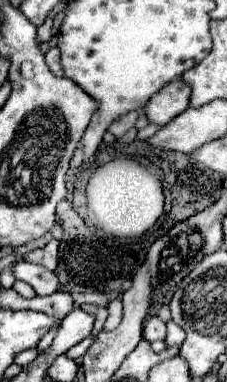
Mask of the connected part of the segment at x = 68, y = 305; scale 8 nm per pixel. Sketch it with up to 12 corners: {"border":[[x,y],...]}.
{"border":[[72,294],[36,296],[30,310],[64,318],[74,308]]}

